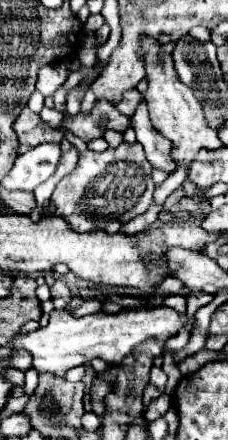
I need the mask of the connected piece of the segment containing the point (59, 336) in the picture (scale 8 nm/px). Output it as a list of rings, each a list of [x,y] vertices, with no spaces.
[[[152,307],[152,309],[122,309],[120,313],[94,313],[86,317],[74,317],[68,309],[54,309],[50,313],[50,325],[38,329],[26,337],[16,339],[16,347],[26,347],[32,353],[32,369],[38,373],[54,373],[56,377],[64,377],[68,369],[76,365],[86,365],[90,359],[100,357],[106,363],[120,363],[134,345],[156,337],[166,343],[168,337],[178,335],[180,329],[194,329],[194,317],[186,313],[178,313],[170,307]]]

